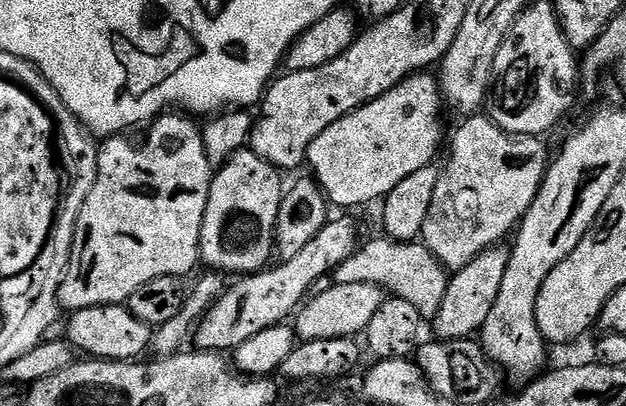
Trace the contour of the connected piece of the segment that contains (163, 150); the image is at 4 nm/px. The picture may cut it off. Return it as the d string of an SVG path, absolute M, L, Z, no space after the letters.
M165 114L151 121L148 137L141 144L131 144L124 140L128 138L118 135L99 145L98 178L90 194L86 194L86 202L82 202L68 269L60 284L61 309L77 312L90 306L124 304L145 282L163 276L187 277L187 272L201 263L202 218L210 198L214 169L203 149L201 125L195 122L184 114Z

